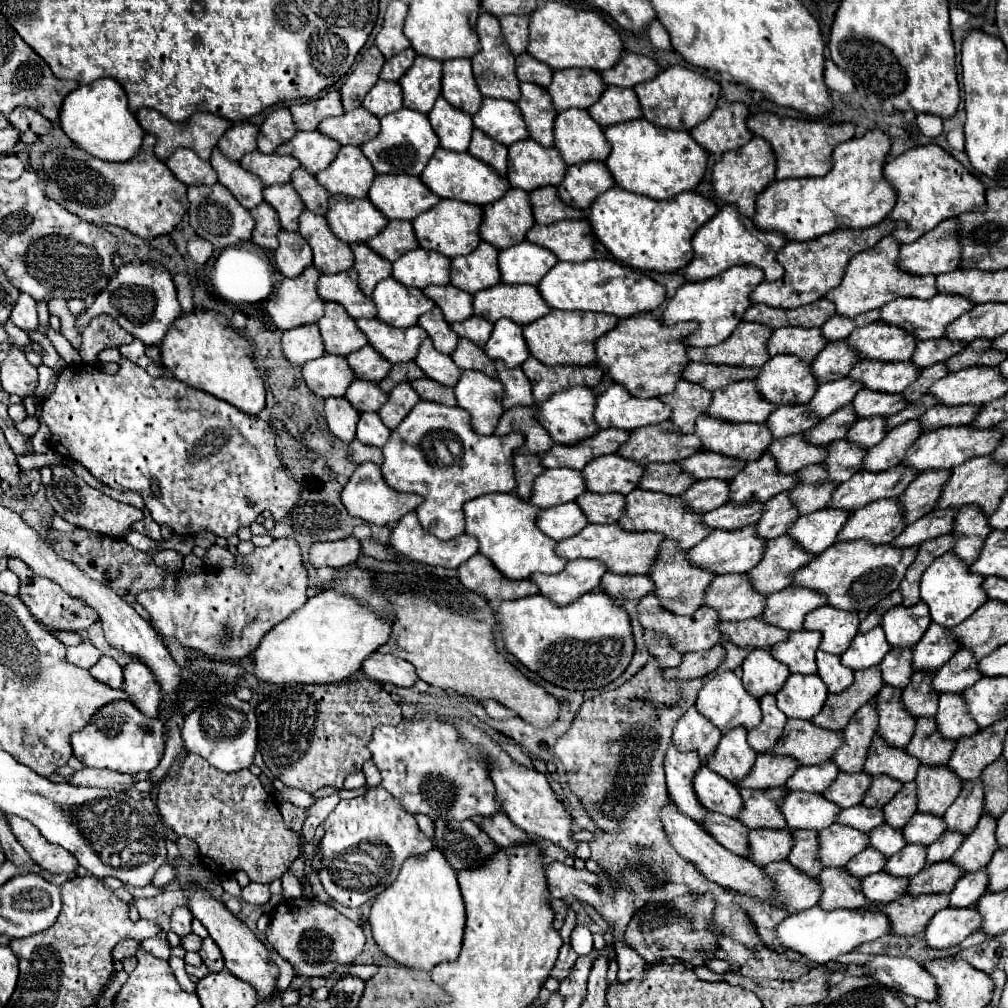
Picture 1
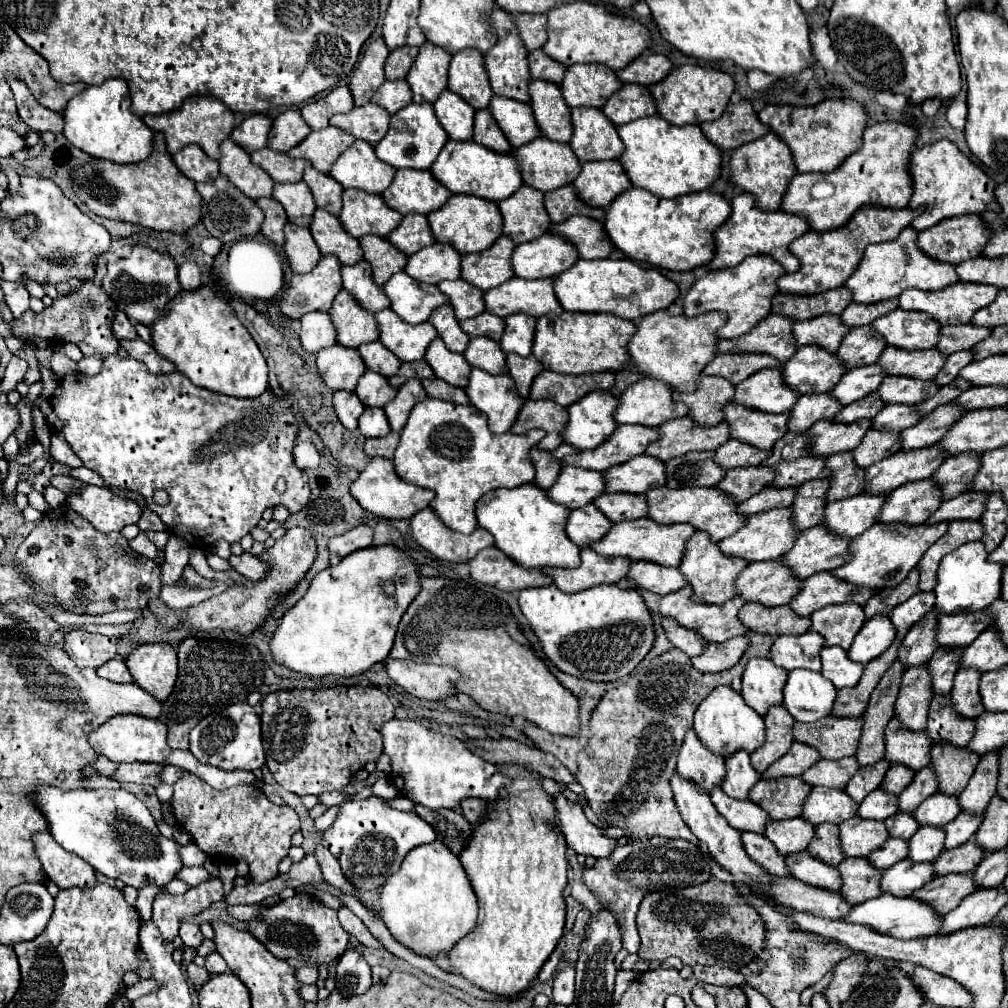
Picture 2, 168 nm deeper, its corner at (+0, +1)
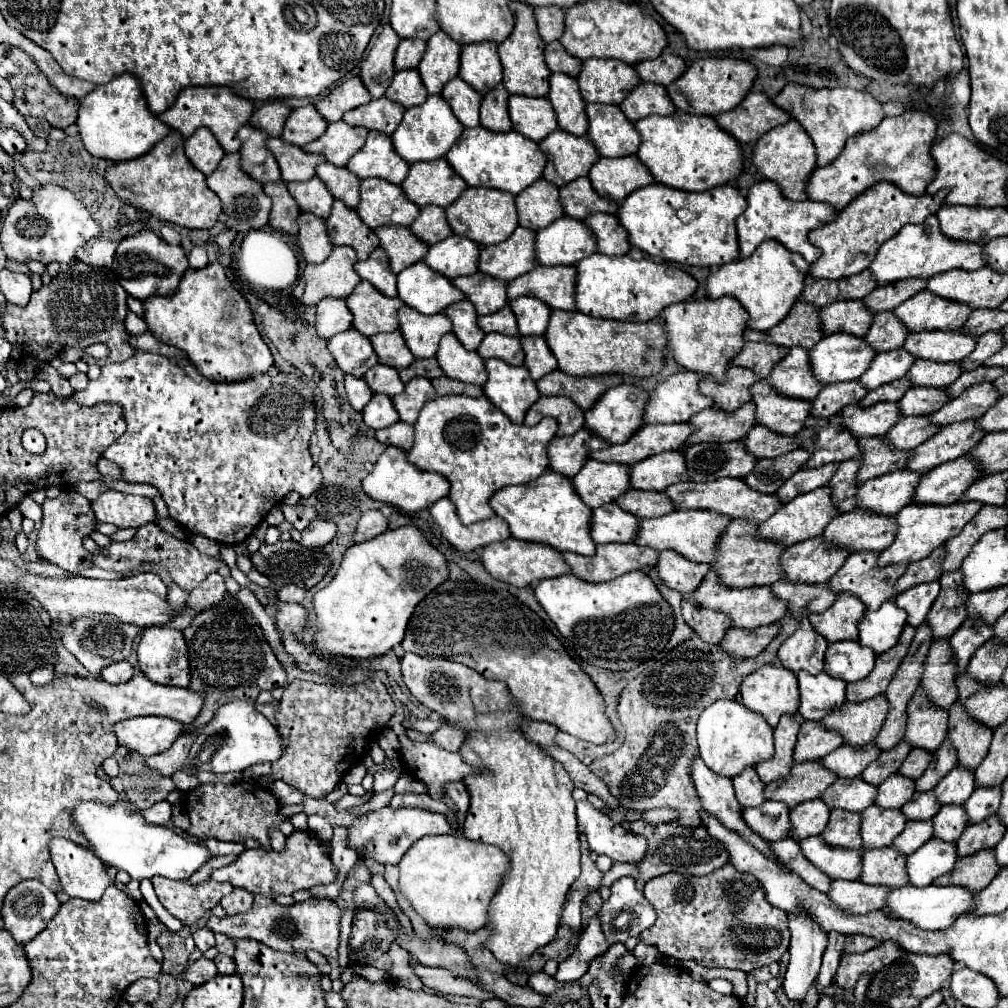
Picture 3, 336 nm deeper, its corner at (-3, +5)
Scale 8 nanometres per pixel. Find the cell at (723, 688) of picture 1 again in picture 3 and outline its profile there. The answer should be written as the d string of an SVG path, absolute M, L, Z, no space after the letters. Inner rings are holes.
M720 699L712 703L698 719L698 747L700 757L714 773L734 779L746 767L756 767L774 755L772 727L758 715L744 709L738 701Z

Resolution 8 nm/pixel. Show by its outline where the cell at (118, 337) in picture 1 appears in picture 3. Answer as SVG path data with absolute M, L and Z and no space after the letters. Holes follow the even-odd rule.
M128 311L128 315L126 315L126 323L124 323L124 325L126 325L126 329L128 329L130 335L142 335L144 331L148 331L144 319L138 317L138 315L132 313L132 311Z

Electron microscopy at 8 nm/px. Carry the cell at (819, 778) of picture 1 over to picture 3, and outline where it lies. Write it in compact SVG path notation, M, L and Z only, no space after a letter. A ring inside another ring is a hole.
M870 743L864 747L846 747L842 745L840 749L832 751L822 759L822 763L836 771L838 777L858 777L862 771L880 755L880 749Z

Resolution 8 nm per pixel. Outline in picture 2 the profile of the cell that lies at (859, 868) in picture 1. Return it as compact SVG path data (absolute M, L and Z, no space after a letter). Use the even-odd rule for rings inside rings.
M887 839L877 851L873 851L873 855L869 855L869 863L875 867L875 869L889 869L891 865L895 865L897 861L905 859L907 857L907 841L901 841L901 839Z

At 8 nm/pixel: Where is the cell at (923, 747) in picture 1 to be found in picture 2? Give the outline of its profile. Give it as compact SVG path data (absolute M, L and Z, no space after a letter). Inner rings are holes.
M933 697L929 705L929 719L927 719L927 737L931 743L951 743L955 747L967 747L969 737L973 737L975 721L961 719L953 707L949 697Z

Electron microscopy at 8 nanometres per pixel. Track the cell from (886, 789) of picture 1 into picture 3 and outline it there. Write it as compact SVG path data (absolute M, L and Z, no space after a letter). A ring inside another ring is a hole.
M912 749L910 755L908 755L908 759L902 763L900 773L906 775L906 777L910 777L910 779L918 779L926 771L930 759L932 759L930 751L916 751L916 749Z

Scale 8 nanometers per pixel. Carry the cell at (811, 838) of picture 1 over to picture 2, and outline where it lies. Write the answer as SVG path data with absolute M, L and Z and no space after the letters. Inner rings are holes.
M823 823L815 827L815 837L811 839L807 853L815 859L821 859L829 867L837 867L843 861L841 847L837 843L837 825Z

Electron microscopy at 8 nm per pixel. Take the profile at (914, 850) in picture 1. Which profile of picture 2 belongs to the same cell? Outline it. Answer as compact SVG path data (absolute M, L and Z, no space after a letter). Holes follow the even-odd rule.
M919 827L919 831L909 839L909 855L913 863L935 861L943 851L943 829L941 827Z

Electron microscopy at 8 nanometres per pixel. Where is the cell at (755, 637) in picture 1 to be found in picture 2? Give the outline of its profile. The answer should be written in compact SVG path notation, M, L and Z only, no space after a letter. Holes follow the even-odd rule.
M745 603L739 611L739 619L749 631L773 637L803 635L811 625L809 617L793 615L789 605L765 607L759 603Z

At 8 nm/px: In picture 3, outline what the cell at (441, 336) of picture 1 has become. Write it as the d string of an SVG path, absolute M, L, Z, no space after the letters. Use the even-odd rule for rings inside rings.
M464 299L464 301L452 303L448 309L444 309L444 315L450 317L450 321L454 325L454 335L458 337L458 341L468 351L476 351L484 339L484 333L480 331L478 323L476 323L478 313L476 313L474 305L468 299Z

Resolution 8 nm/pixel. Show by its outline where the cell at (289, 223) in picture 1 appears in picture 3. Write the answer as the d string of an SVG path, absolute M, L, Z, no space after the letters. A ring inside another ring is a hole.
M314 177L314 179L304 181L304 183L288 183L288 191L298 201L302 211L314 213L322 219L328 219L328 215L332 211L334 197L326 189L326 185L320 177Z

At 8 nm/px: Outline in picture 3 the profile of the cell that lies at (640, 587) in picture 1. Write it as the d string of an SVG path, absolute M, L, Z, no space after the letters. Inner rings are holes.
M662 551L660 559L656 563L660 579L670 587L680 593L694 591L700 587L704 575L708 573L708 563L692 563L684 559L682 555L676 555L676 551Z

